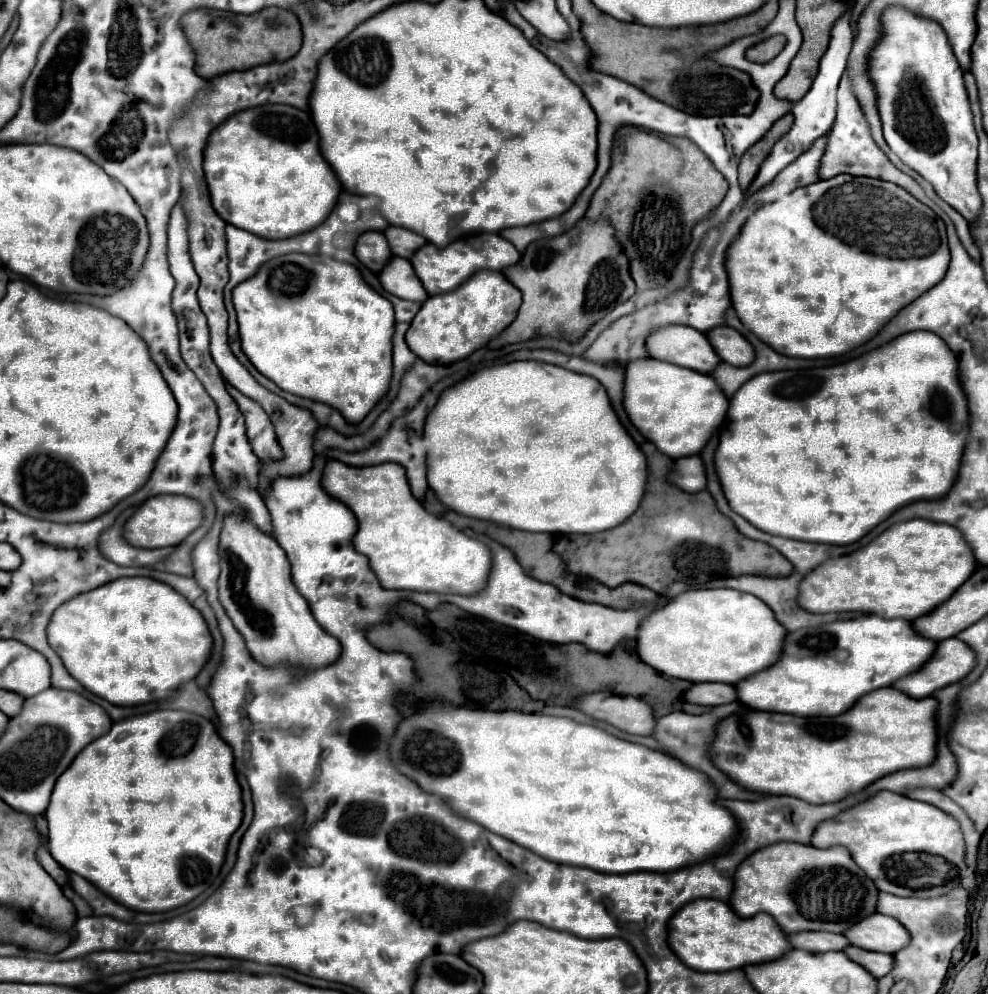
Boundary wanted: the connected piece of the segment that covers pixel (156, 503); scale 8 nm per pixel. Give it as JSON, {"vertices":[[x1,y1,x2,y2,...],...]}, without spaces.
{"vertices":[[156,495,146,499,124,525,124,537,134,547,172,547,180,545,204,521,204,507,200,501,186,495]]}

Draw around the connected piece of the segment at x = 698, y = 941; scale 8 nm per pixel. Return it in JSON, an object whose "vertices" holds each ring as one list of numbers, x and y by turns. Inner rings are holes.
{"vertices":[[698,899,680,909,680,913,670,919,668,925,668,943,690,969,710,971,710,973,726,973,734,969,744,969,748,965,770,963,792,951,792,945,774,917,766,913,758,913,750,919,742,919,734,915,732,907,724,901,714,899]]}

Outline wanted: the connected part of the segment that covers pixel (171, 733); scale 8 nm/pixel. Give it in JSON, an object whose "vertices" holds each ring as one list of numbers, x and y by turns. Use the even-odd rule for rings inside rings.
{"vertices":[[172,709,152,711,146,715,138,715,138,717,130,717,130,719,114,723,110,733,102,735,100,739,92,741,86,749,82,749,82,753,78,753,78,757,72,761,72,765,66,769,66,773,62,773,62,777,58,777,52,797,50,797,50,805,46,809,48,847,50,847,52,857,64,869,78,873,80,877,84,877,86,881,96,885,102,893,106,893,110,899,122,903,124,907,128,907,132,911,142,911,142,913,164,913,164,911,170,911,170,909,190,903,218,877,220,867,226,857,228,841,242,823,242,807,244,807,242,793,240,793,240,785,238,785,236,773,234,773,232,749,230,749,230,745,226,745,220,739,212,721,208,721,196,713,188,713,188,711,172,711]]}

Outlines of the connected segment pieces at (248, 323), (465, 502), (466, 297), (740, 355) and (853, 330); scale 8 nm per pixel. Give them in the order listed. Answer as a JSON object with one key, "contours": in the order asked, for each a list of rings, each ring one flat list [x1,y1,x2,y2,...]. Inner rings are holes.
{"contours":[[[288,253,282,257,276,257,272,261,268,261,266,265,262,265,262,269,250,277,248,281,242,281,234,291,232,291,232,301,238,313,238,325,240,325,240,341,242,341,242,351,246,353,246,357,250,359,250,363,270,381,274,381,280,389,304,397,304,399,312,399,312,401,320,401,320,399,330,399,326,401,326,405,338,409,342,413,342,417,346,417,348,423,360,423,372,409,374,405,384,397,384,393,390,387,390,377,392,377,392,335,394,335,394,309,390,305,388,299,384,299,382,295,378,295,360,275,360,271,350,265,350,263,322,263,320,255,300,255,300,253]],[[514,361,506,363,500,367,488,367,482,369,468,379,456,383,454,387,446,389,438,405,430,411,424,427,424,435,434,443,438,441,440,451,430,451,428,453,428,483,438,495,438,499,448,505,450,509,466,515,466,517,476,517,476,519,486,519,494,521,512,529,522,529,522,531,538,531,538,533,552,533,552,535,568,535,568,533,602,533,608,529,614,529,622,525,626,519,630,519,638,505,640,499,646,493,646,481,648,481,648,461,646,455,640,451,636,441,630,437,630,433,622,427,618,421,606,389,592,377,580,375,566,371,562,367,550,365,550,363,540,363,540,361]],[[478,271,456,291,428,297,410,323,406,343,418,359,430,365,450,365,498,337,516,319,520,303,522,295,502,273]],[[722,325,710,329,706,335,722,361,730,365,750,365,754,361,754,347,734,327]],[[836,175,762,205,728,249,726,269,740,321,786,357,840,357,868,343,910,301,942,281,950,267,944,221,906,189,870,177]]]}

